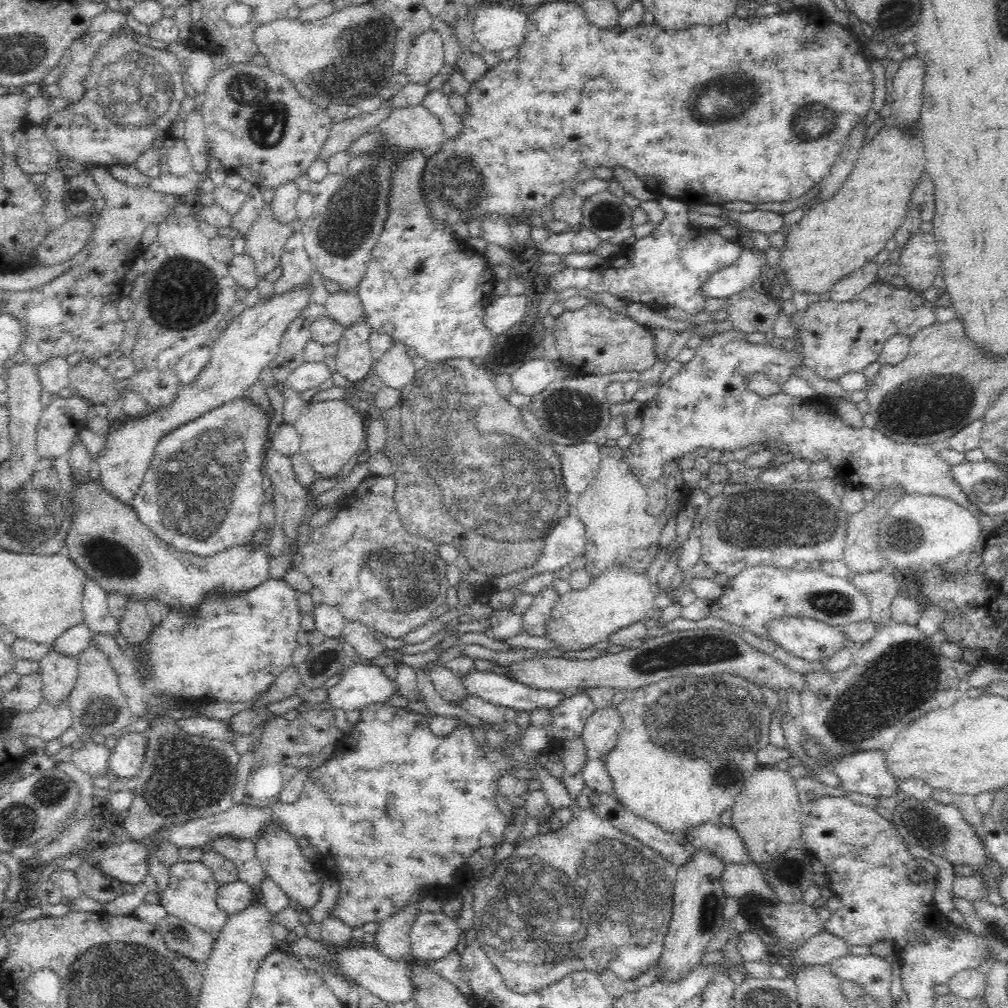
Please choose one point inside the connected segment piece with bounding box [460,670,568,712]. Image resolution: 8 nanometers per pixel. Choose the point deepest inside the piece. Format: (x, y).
(497, 689)

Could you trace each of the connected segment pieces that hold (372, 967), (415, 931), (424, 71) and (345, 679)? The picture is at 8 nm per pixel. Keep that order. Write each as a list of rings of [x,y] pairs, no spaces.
[[[374,946],[367,947],[344,947],[335,948],[335,962],[339,964],[339,970],[347,974],[355,984],[364,988],[365,993],[378,996],[387,1004],[394,1002],[404,1002],[412,999],[415,995],[415,984],[411,980],[411,968],[414,961],[390,960],[384,956]]]
[[[442,911],[420,912],[410,930],[411,956],[420,963],[445,957],[456,947],[460,935],[458,924]]]
[[[430,28],[413,38],[403,72],[409,82],[428,83],[444,66],[443,60],[442,39],[435,29]]]
[[[365,661],[352,663],[352,665],[329,684],[327,690],[327,702],[342,710],[362,710],[368,704],[384,702],[388,698],[397,694],[397,684],[384,675],[382,668],[370,665]]]

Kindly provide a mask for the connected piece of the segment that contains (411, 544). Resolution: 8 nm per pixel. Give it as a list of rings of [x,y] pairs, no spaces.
[[[370,474],[349,493],[348,498],[346,498],[340,510],[334,517],[326,522],[324,526],[312,528],[305,519],[298,527],[299,536],[297,540],[297,551],[293,558],[292,568],[303,572],[308,577],[308,581],[310,581],[314,587],[320,589],[323,594],[323,603],[328,606],[336,607],[344,615],[346,620],[361,622],[370,628],[370,630],[380,632],[380,634],[384,634],[385,636],[402,638],[405,634],[408,634],[408,632],[418,629],[425,622],[432,619],[432,613],[436,607],[446,603],[446,591],[448,591],[449,582],[446,577],[447,563],[438,554],[438,545],[427,538],[417,537],[410,534],[405,527],[402,526],[394,498],[395,488],[396,481],[392,475],[381,476]]]

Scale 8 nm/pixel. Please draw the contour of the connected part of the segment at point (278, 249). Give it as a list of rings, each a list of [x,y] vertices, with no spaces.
[[[264,203],[258,220],[246,232],[244,252],[254,259],[260,279],[279,266],[283,246],[293,233],[290,223],[276,221],[270,203]]]

